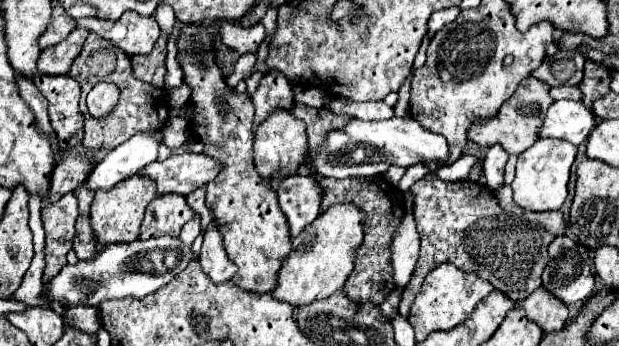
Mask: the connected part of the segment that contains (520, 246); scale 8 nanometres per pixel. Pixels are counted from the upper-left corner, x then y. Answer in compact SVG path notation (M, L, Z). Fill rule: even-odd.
M434 163L426 165L430 167L430 175L412 185L412 193L416 197L414 219L422 245L416 271L402 293L400 315L408 317L410 305L414 303L414 297L418 295L426 275L446 261L454 263L462 271L476 271L482 279L490 281L494 289L500 289L514 301L526 299L542 285L540 275L548 263L546 249L554 235L548 233L542 225L528 223L522 217L504 211L486 185L474 181L440 181L434 173ZM474 223L476 227L472 227Z

